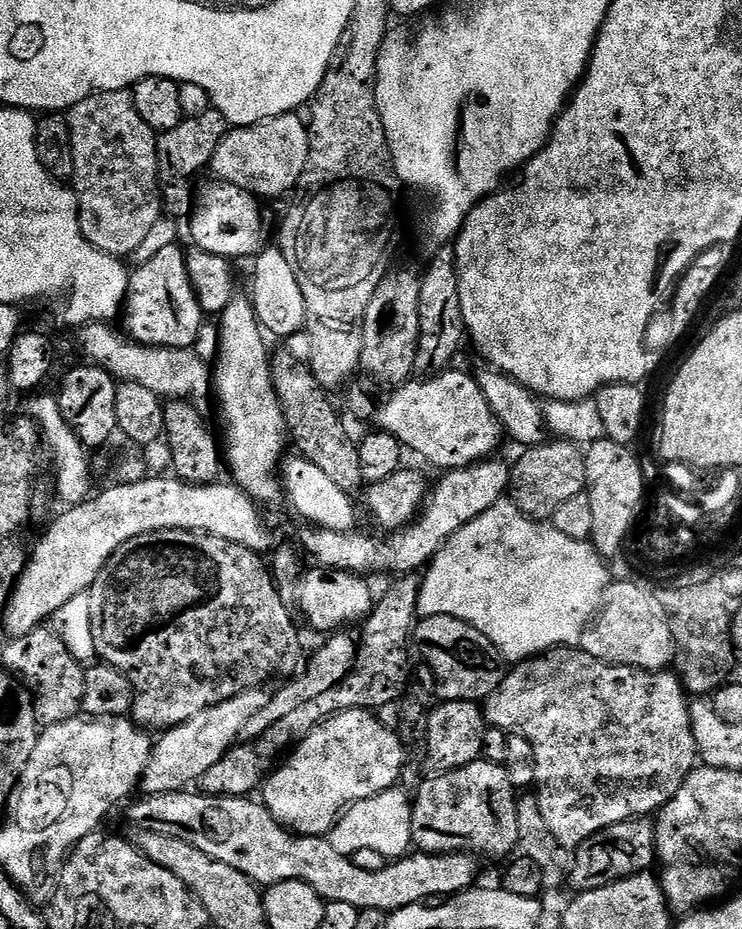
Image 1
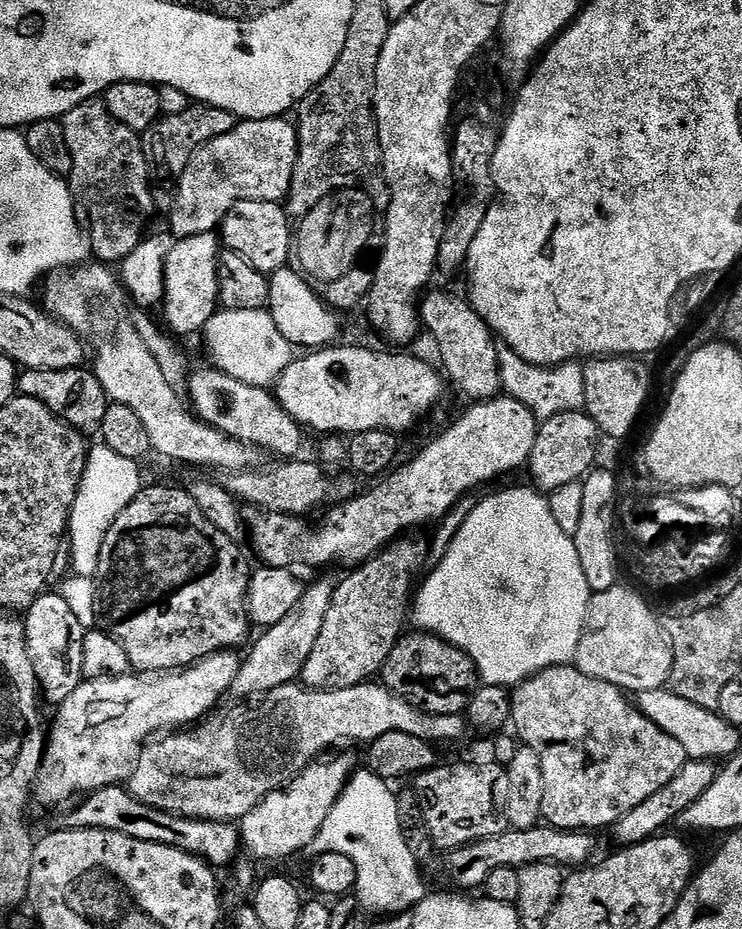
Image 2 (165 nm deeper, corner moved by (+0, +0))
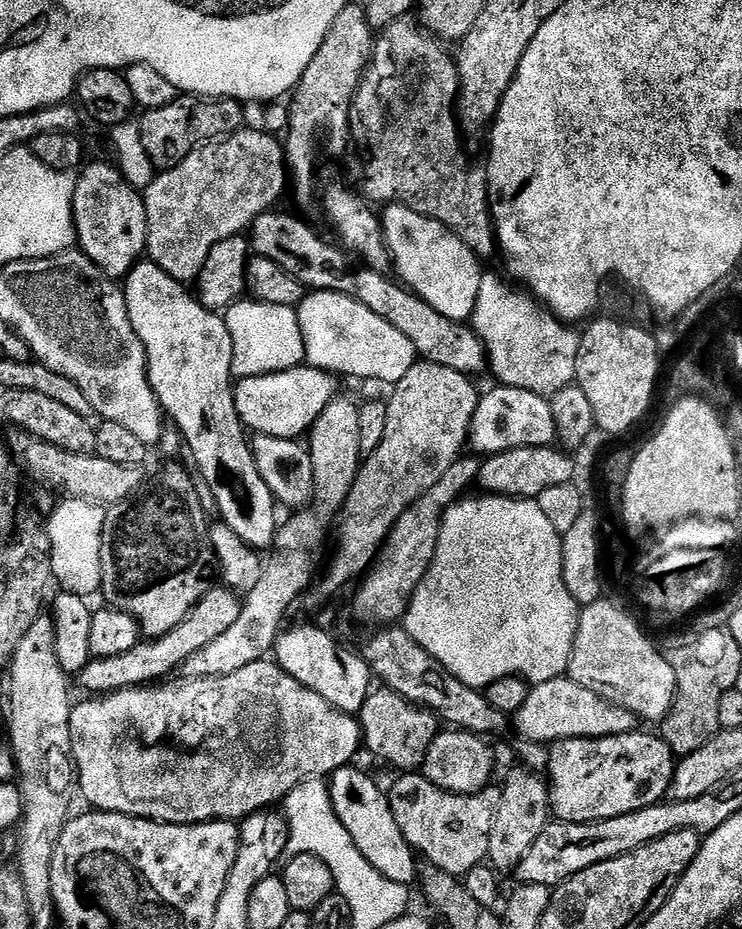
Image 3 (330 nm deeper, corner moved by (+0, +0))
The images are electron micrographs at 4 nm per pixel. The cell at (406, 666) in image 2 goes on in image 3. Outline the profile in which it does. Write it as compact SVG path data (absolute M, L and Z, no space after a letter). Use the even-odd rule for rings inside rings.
M380 686L368 693L358 713L363 747L384 764L400 768L401 773L412 774L423 765L434 738L442 731L440 717L427 708L419 708L394 690Z

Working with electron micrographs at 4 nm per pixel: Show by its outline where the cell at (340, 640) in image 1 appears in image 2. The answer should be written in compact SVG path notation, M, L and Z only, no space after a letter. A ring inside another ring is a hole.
M401 538L396 540L394 543L388 545L387 548L381 550L376 556L371 556L365 564L355 565L355 567L349 571L352 573L350 573L344 581L339 581L339 583L336 584L336 589L332 595L332 601L330 602L330 610L326 610L326 618L322 621L322 630L318 633L318 640L314 642L314 650L310 650L310 656L306 658L306 664L302 666L302 670L300 671L300 680L304 687L317 688L318 690L330 690L331 692L334 690L346 690L350 686L369 683L369 681L375 677L372 675L374 675L375 672L377 675L377 673L383 669L386 658L390 658L390 650L394 650L397 640L400 639L402 633L405 631L404 616L406 620L406 617L410 612L410 605L414 600L414 585L417 583L416 571L418 571L419 568L422 568L422 565L424 564L424 553L426 551L425 545L421 543L421 541L419 544L416 540L408 539L412 538Z

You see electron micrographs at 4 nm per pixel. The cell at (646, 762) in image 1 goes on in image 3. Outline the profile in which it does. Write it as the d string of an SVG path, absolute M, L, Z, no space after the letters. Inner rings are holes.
M643 730L606 738L574 738L558 740L548 748L546 779L550 785L550 812L565 824L589 824L599 820L618 818L651 804L659 804L668 795L672 772L677 761L670 746L659 735L647 736Z

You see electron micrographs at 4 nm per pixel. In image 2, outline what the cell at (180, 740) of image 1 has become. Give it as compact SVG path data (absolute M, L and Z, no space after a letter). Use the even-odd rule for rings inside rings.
M316 580L305 587L300 601L274 626L263 629L259 633L256 645L243 657L238 674L232 683L231 695L236 698L256 698L265 692L300 680L300 671L314 650L314 642L322 630L322 621L326 618L326 610L330 610L332 595L336 584L328 580Z

